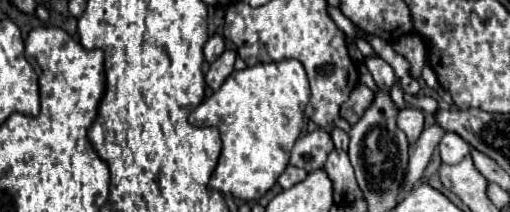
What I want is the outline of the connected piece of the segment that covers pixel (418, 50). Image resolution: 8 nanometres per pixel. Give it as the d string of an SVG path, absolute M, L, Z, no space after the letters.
M405 34L395 44L393 50L397 50L401 56L405 56L411 62L411 72L421 72L425 66L425 46L423 40L417 34Z

